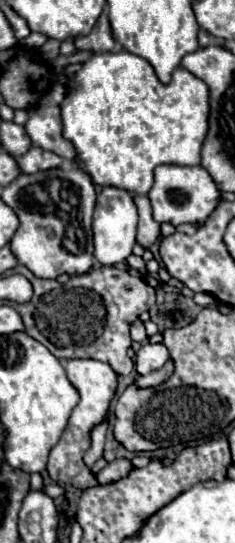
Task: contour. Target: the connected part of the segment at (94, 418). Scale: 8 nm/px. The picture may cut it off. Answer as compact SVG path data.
M68 359L64 365L66 365L66 375L68 375L70 383L80 393L80 401L72 409L72 415L68 419L68 427L64 429L60 441L50 451L48 475L52 481L56 481L60 485L74 485L80 491L84 491L84 489L98 485L94 473L84 465L82 457L90 449L90 431L104 419L104 415L110 407L110 401L116 393L116 373L108 363L94 361L94 359Z

